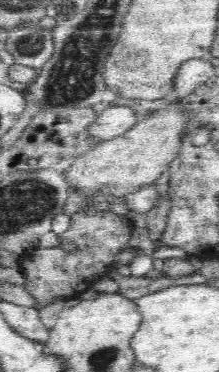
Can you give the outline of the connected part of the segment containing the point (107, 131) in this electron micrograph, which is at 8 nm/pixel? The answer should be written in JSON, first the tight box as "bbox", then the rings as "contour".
{"bbox":[86,105,137,143],"contour":[[[109,105],[99,113],[97,120],[86,127],[86,133],[99,143],[105,142],[127,132],[136,124],[137,118],[131,108]]]}

